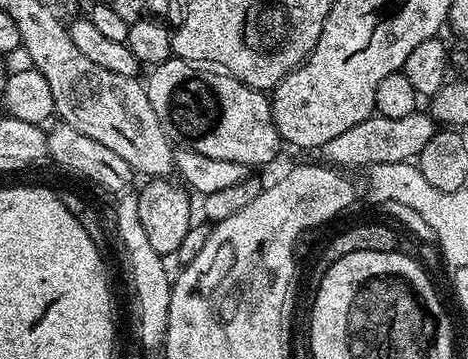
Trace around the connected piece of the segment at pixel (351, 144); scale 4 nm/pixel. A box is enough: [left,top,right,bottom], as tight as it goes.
[322,109,437,169]

